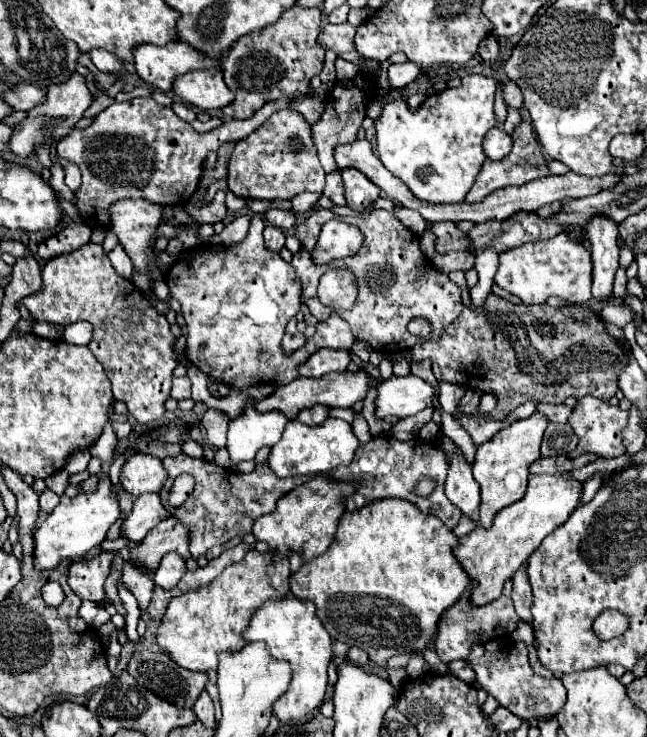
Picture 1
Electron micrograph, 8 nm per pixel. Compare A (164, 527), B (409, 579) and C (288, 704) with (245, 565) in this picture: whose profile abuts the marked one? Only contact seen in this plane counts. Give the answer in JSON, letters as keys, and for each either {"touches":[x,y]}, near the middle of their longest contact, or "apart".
{"A":"apart","B":{"touches":[288,584]},"C":{"touches":[255,613]}}

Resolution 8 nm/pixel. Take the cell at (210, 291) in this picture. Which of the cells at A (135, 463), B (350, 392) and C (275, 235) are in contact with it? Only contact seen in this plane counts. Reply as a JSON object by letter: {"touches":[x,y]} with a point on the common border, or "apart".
{"A":"apart","B":{"touches":[288,382]},"C":{"touches":[264,242]}}

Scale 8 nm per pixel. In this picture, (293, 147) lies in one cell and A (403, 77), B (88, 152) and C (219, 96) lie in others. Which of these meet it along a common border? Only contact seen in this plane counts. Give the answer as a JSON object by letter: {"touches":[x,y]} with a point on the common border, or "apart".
{"A":"apart","B":{"touches":[261,123]},"C":"apart"}

